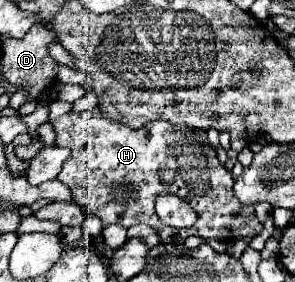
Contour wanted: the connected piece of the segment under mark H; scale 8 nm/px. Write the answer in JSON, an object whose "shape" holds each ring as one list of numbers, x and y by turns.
{"shape":[[99,108,85,110,85,112,69,112,63,114,53,122,53,130,57,134,57,146,65,146,71,150,71,156,65,160,59,180,69,186,73,194,73,202,83,210,87,216,89,212,97,214,103,220,103,226,109,224,121,224,125,228,139,222,139,218,149,216,153,212,153,204,157,194,177,194,179,198,185,198,187,202,193,202,193,208,197,210,199,218,195,226,191,228,169,228,163,226,157,230,161,242,173,242,183,244,187,236,201,236,205,240,219,238,219,240,235,240,245,238,249,234,259,234,263,224,255,216,255,208,241,204,233,194,233,174,225,170,225,166,217,160,215,150,207,142,205,130,193,130,189,126,175,126,169,122,147,122,139,130,131,130,129,126,111,122,105,114,101,114]]}

